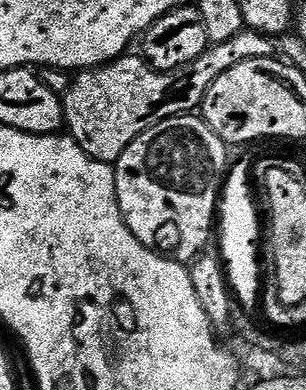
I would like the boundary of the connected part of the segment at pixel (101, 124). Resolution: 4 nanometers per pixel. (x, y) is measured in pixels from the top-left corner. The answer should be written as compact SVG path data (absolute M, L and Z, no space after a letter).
M243 30L231 37L225 43L213 43L190 65L180 67L176 71L156 71L139 54L125 53L110 63L103 63L100 67L90 67L79 72L73 78L68 92L62 95L64 101L64 119L67 134L76 140L78 146L90 157L103 163L115 164L118 157L146 129L158 125L175 115L187 115L195 112L201 106L214 81L234 69L234 65L242 65L242 61L251 59L271 59L277 54L278 43L271 35L263 35L257 31Z

